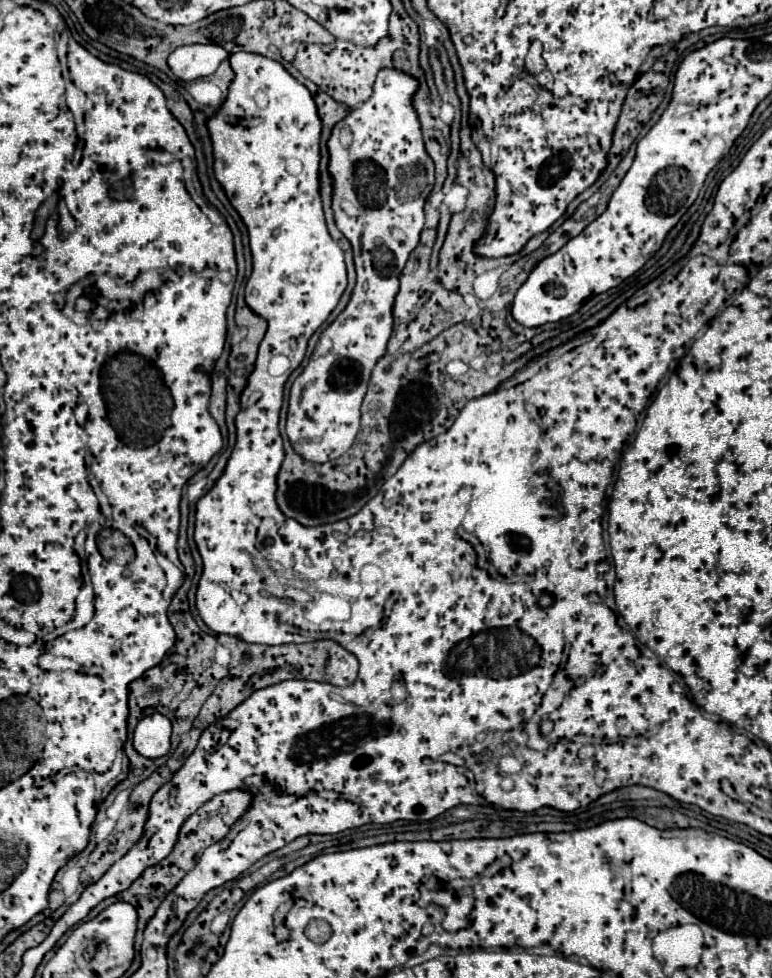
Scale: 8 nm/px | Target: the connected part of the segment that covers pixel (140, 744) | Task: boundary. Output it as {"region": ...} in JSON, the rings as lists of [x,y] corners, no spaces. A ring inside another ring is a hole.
{"region":[[[161,713],[143,717],[133,733],[133,747],[143,757],[161,757],[169,751],[171,741],[171,721]]]}

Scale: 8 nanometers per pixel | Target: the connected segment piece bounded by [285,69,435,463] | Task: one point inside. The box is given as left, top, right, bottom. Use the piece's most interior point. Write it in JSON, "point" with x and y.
{"point":[381,179]}

